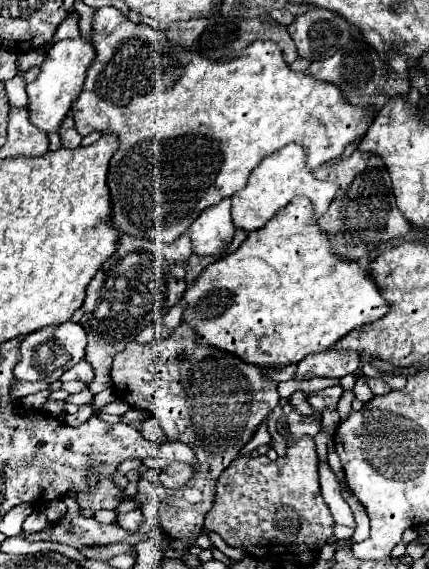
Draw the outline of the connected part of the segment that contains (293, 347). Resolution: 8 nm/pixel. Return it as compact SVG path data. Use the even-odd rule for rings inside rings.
M296 196L288 206L284 206L270 222L266 222L260 230L254 230L248 234L248 238L240 244L240 248L236 252L230 252L226 254L224 258L212 262L210 266L206 266L200 276L188 284L184 296L182 296L182 302L186 304L184 308L184 314L182 314L182 322L186 322L194 336L198 338L196 344L202 344L202 346L214 346L222 352L228 352L236 358L242 358L244 362L248 364L254 364L254 366L260 366L260 368L282 368L286 364L298 364L300 360L304 360L308 354L316 354L316 352L324 352L328 348L332 348L342 336L346 336L348 332L352 332L354 328L358 326L364 326L364 324L370 324L370 322L376 322L380 320L386 312L388 312L388 302L378 294L378 286L376 282L370 278L370 274L362 268L362 262L346 262L342 258L338 258L330 246L328 246L328 234L324 234L318 226L318 222L314 220L314 212L312 212L312 202L306 200L304 196Z

